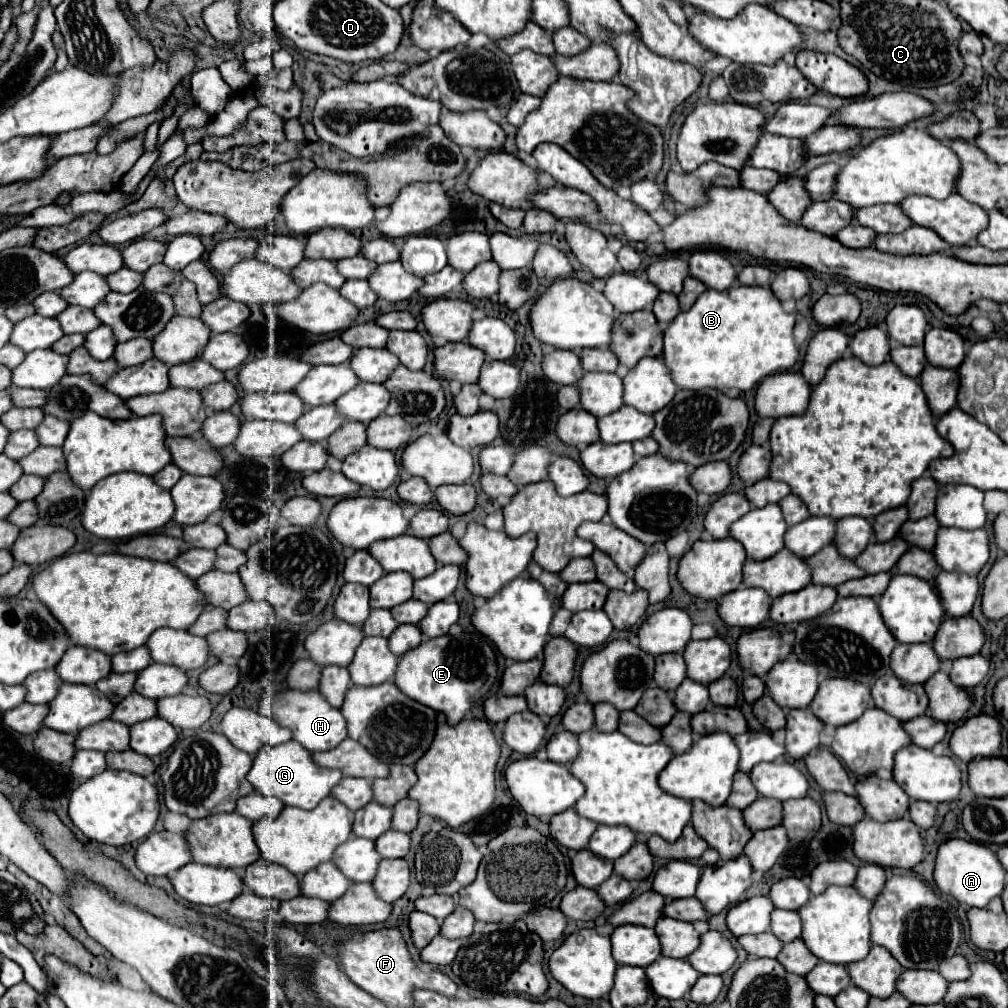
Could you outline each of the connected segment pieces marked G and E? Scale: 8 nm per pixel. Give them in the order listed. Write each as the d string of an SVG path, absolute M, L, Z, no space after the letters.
M289 740L279 746L265 746L259 750L247 780L265 796L275 796L285 806L299 806L303 810L313 810L323 798L331 796L333 786L341 782L343 774L339 770L329 770L313 764L313 756L307 748L301 748L297 740Z
M461 632L457 636L445 634L433 640L423 640L421 646L401 656L395 684L409 698L447 714L449 724L459 724L475 702L481 702L497 684L497 656L491 642L479 632Z

